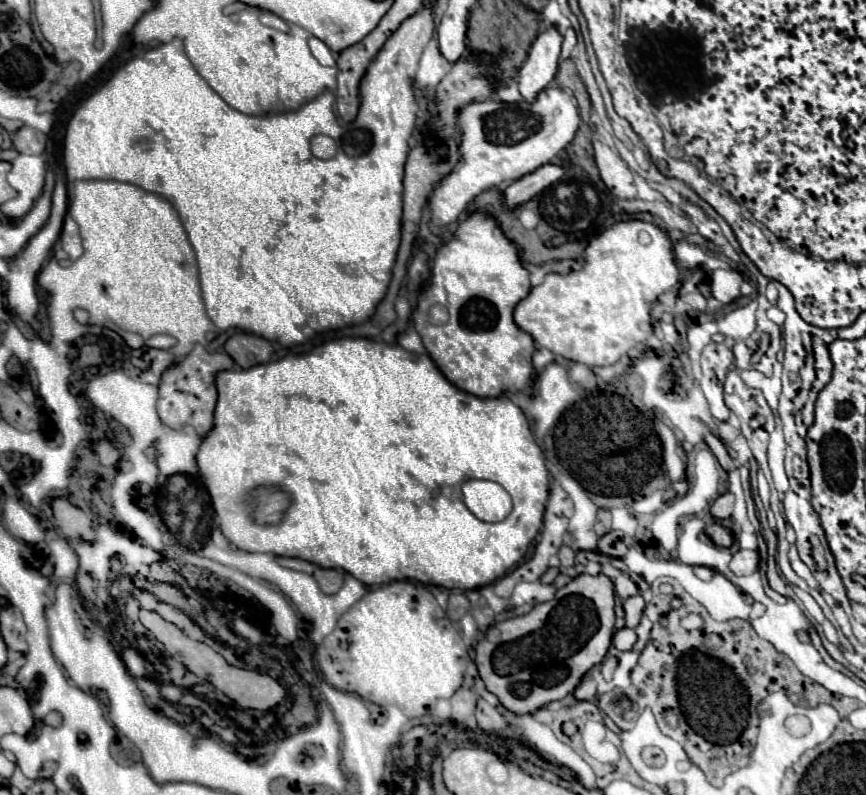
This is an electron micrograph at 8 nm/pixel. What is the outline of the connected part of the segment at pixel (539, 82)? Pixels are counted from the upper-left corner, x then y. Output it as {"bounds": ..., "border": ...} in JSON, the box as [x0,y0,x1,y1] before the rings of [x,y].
{"bounds":[518,26,564,102],"border":[[[556,26],[546,28],[534,40],[528,58],[520,68],[520,80],[518,80],[520,92],[528,102],[532,102],[536,94],[544,90],[550,84],[550,80],[556,76],[562,40],[564,36]]]}

